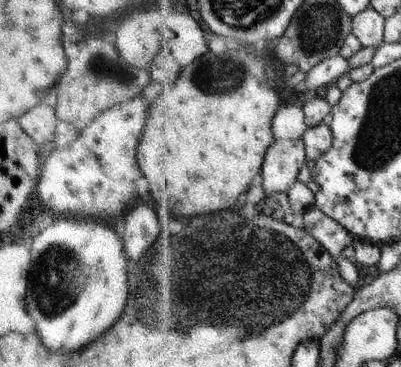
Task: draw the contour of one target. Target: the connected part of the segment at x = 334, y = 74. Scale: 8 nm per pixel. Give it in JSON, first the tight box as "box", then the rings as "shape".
{"box":[302,53,351,92],"shape":[[[341,53],[336,57],[331,57],[320,62],[310,73],[307,74],[302,88],[315,92],[322,87],[331,87],[340,81],[340,77],[351,71],[351,60]]]}

